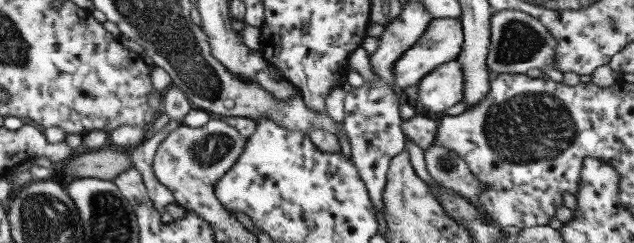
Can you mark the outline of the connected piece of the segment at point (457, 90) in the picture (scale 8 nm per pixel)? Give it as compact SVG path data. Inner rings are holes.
M459 61L443 63L419 80L417 103L426 111L445 112L449 107L463 101L465 77Z

